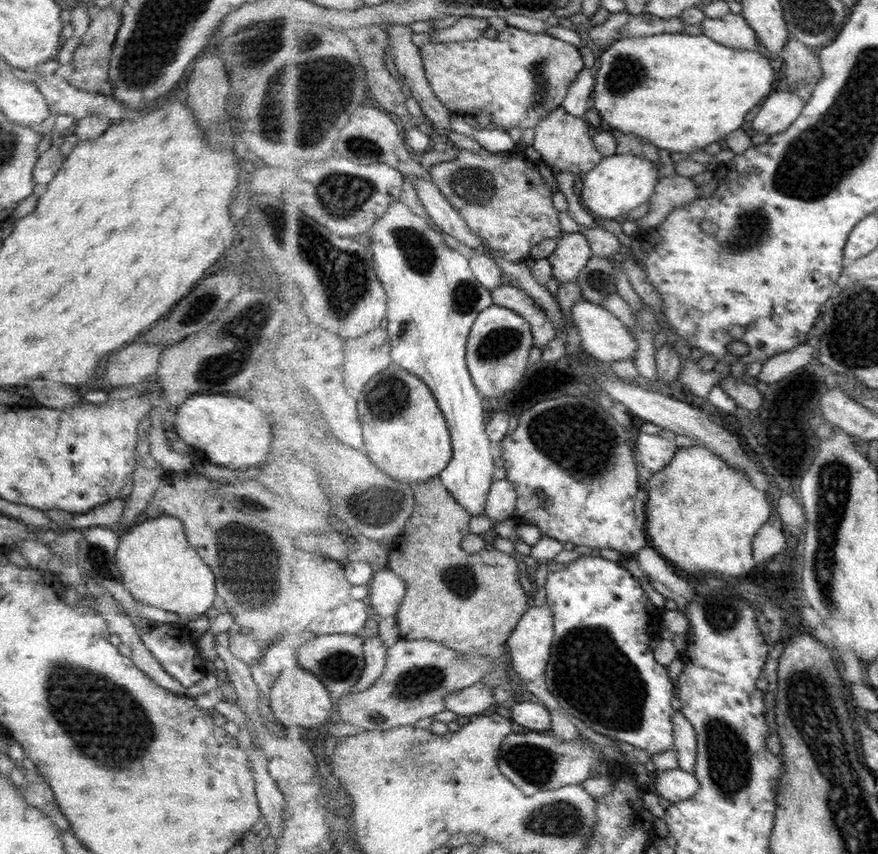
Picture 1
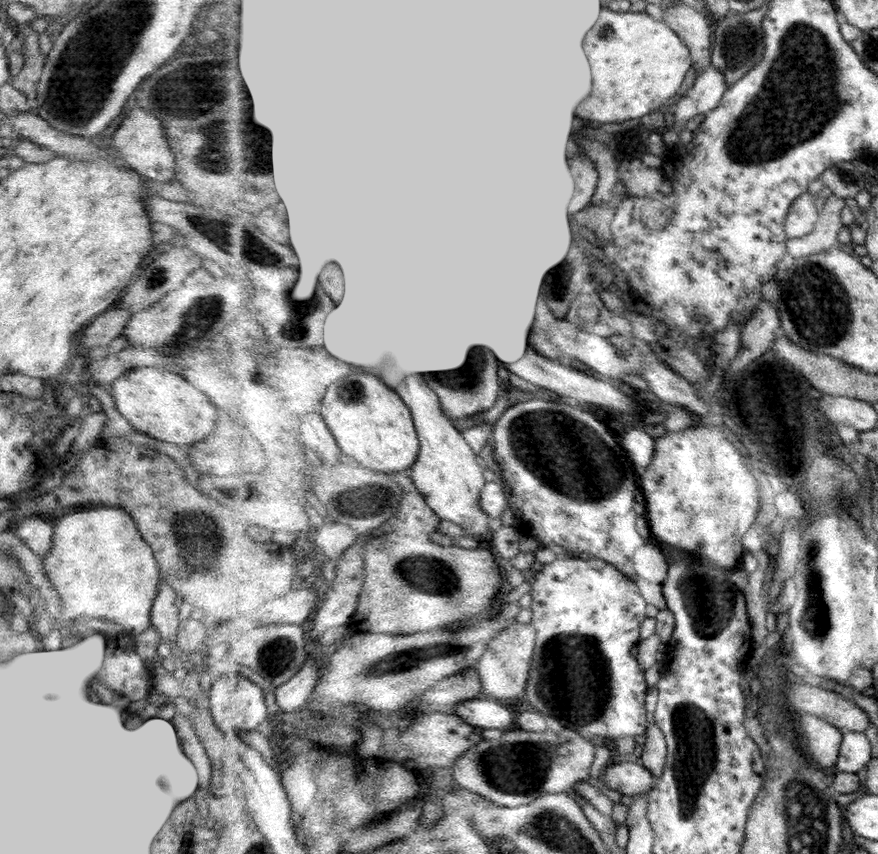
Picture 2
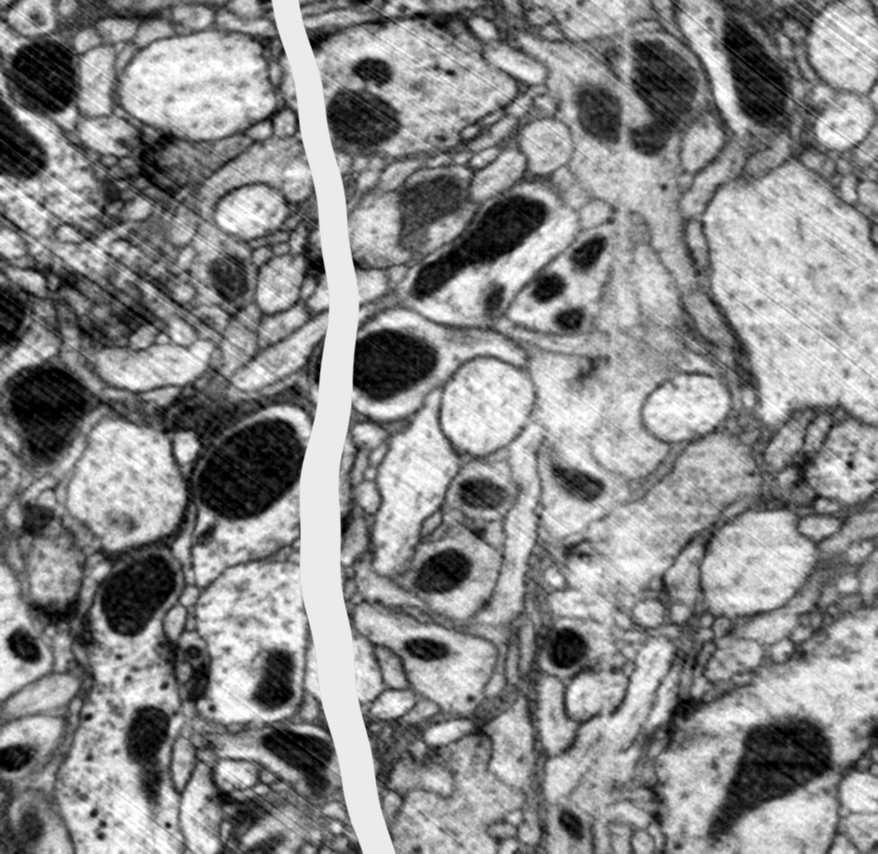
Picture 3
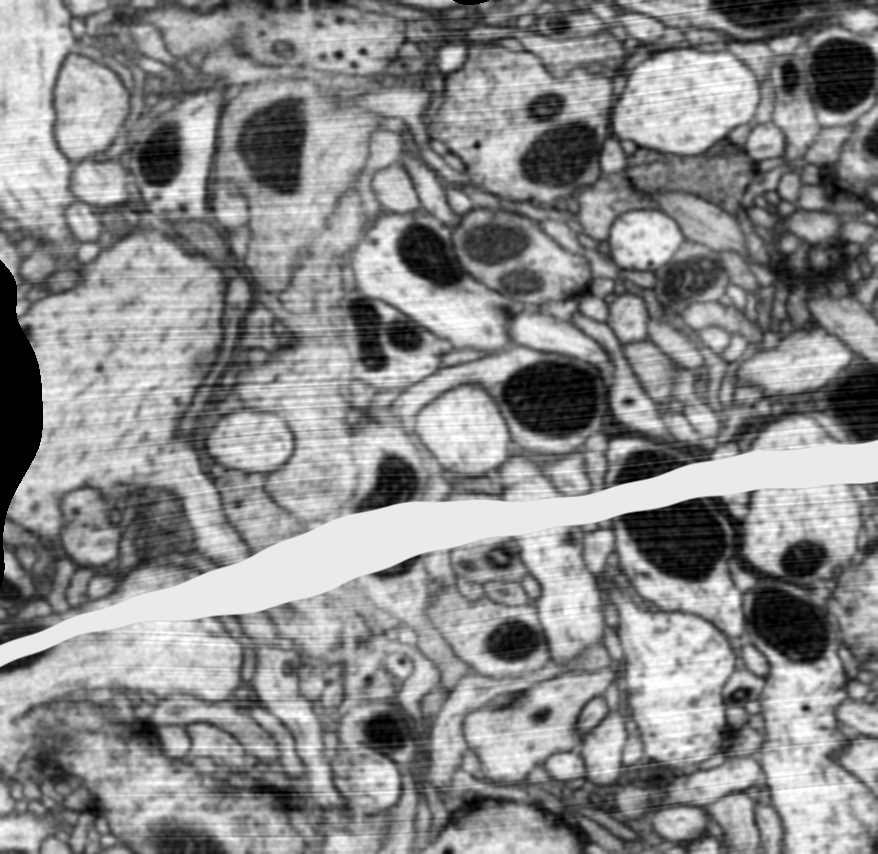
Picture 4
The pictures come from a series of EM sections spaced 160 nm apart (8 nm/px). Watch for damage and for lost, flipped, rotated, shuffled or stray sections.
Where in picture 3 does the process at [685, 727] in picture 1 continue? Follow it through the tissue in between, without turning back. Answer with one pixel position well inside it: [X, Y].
[182, 762]

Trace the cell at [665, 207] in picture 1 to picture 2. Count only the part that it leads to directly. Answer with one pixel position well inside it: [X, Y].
[638, 180]

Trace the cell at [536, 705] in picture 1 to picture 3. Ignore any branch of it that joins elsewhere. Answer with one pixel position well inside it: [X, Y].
[392, 705]

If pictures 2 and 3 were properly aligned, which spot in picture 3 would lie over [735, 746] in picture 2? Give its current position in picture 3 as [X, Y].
[97, 748]

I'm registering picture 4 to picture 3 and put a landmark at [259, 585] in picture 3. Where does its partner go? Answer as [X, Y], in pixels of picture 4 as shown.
[666, 636]

